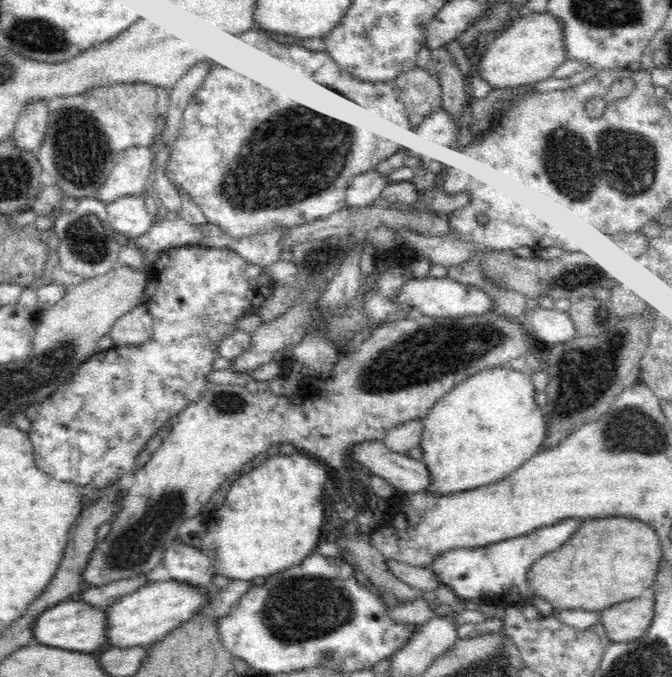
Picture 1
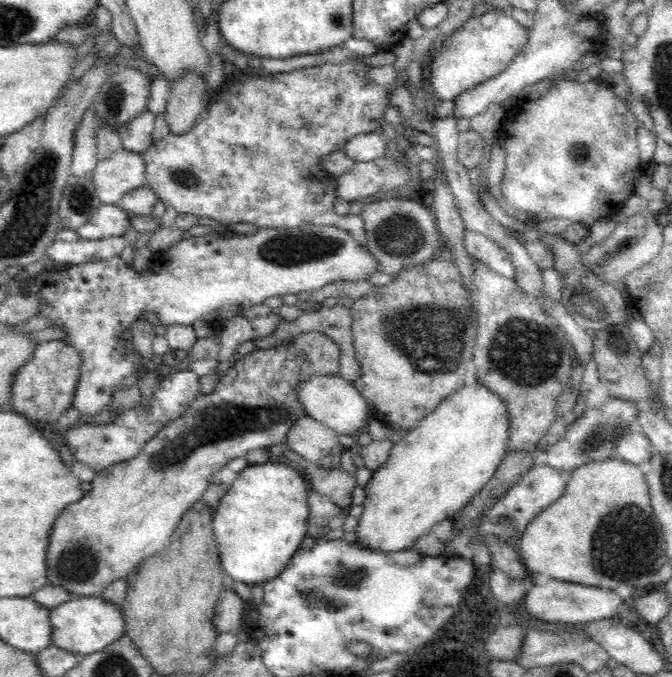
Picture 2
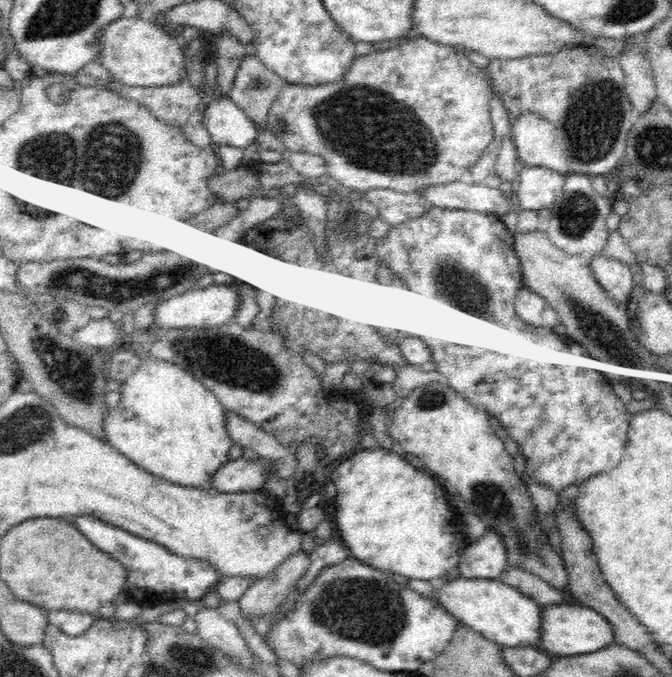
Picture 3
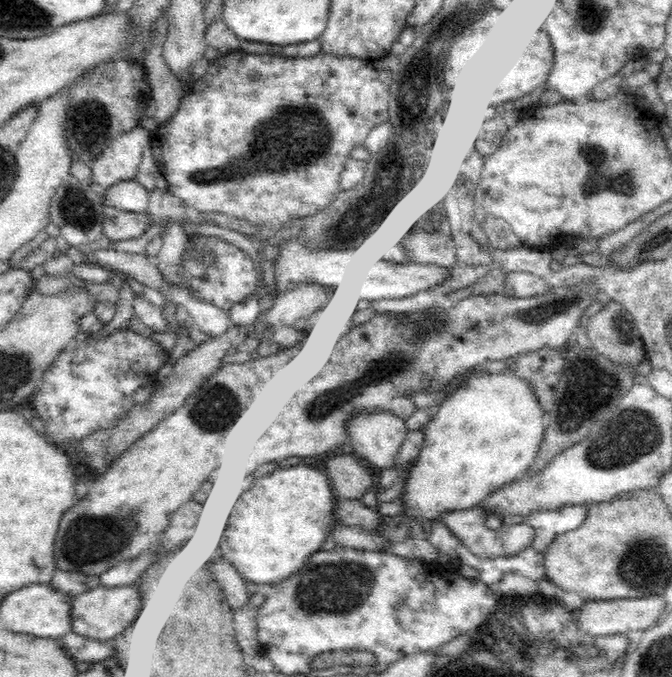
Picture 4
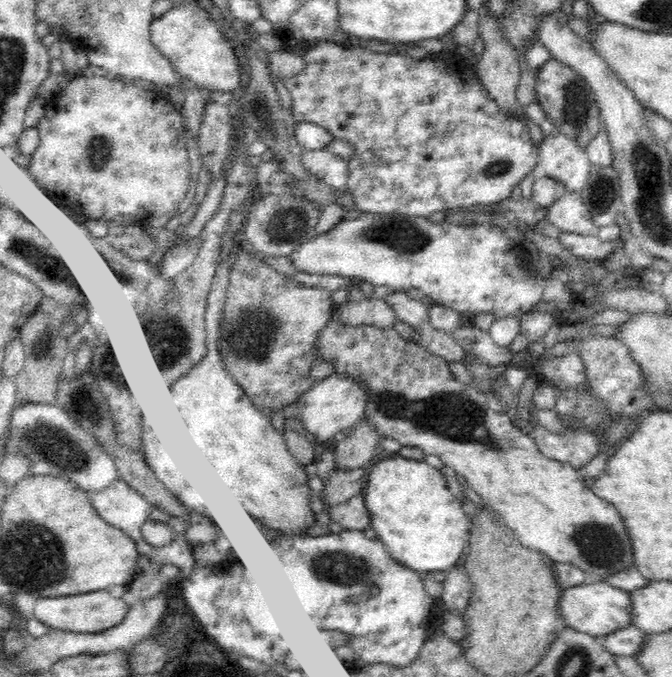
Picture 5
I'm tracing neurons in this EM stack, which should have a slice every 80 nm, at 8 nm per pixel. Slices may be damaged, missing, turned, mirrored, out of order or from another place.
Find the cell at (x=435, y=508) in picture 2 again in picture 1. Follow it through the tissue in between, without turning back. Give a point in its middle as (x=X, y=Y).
(x=484, y=428)

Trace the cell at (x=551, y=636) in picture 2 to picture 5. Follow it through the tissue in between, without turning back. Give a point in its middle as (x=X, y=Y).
(x=70, y=674)

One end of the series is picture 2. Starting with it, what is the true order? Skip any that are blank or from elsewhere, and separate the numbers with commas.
2, 5, 4, 1, 3

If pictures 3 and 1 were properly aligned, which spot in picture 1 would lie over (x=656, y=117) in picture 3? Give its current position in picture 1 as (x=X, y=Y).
(x=15, y=145)

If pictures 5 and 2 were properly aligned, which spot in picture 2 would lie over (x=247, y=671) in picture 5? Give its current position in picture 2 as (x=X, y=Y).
(x=411, y=662)

